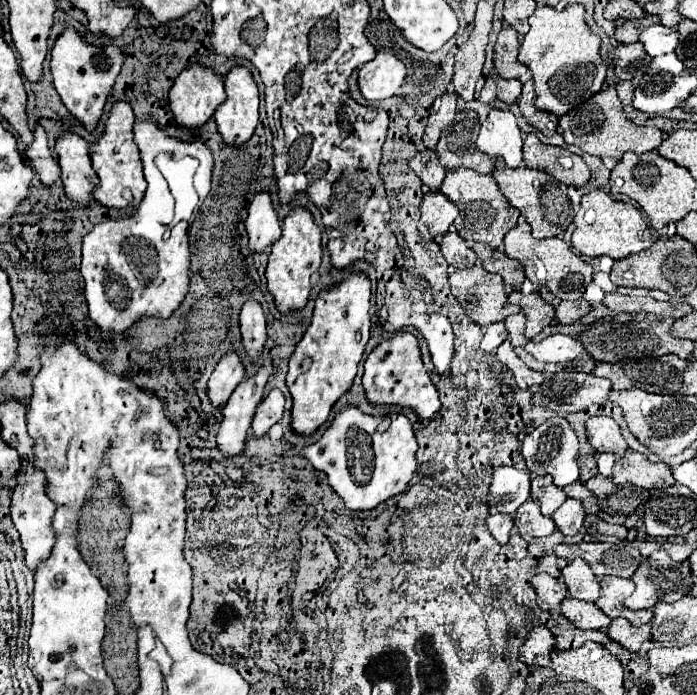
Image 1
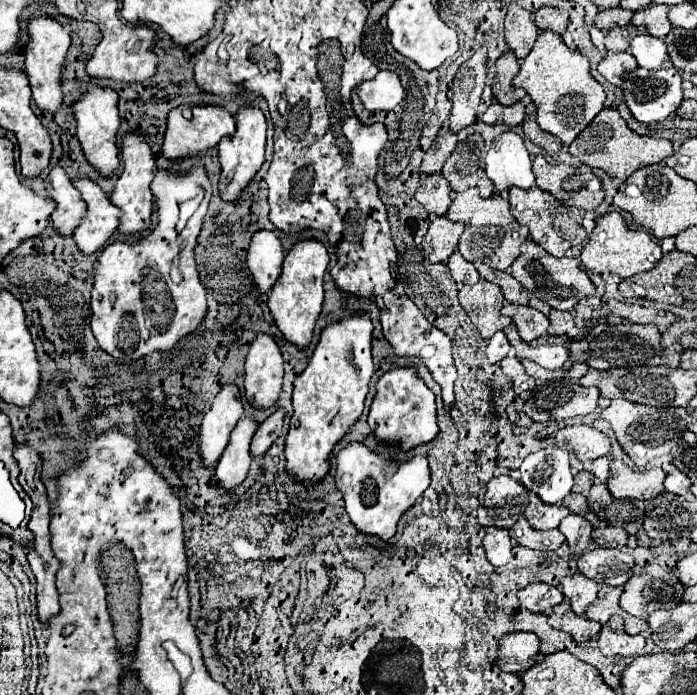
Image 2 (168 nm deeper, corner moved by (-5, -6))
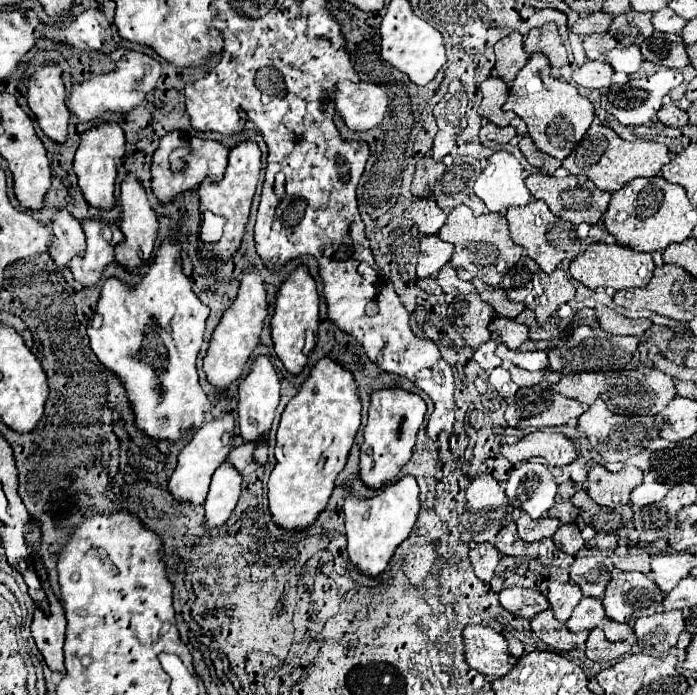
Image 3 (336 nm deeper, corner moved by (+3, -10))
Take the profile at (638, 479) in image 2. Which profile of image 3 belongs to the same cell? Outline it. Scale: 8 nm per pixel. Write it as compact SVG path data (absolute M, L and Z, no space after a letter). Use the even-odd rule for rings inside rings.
M592 465L588 473L588 493L598 505L622 507L630 503L634 487L642 483L642 471L638 467L624 467L618 473L608 471L604 465Z

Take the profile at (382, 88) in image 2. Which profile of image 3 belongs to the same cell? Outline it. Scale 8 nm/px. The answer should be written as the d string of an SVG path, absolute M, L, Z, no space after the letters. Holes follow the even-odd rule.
M340 81L336 109L352 131L366 131L382 123L388 111L388 95L376 83Z

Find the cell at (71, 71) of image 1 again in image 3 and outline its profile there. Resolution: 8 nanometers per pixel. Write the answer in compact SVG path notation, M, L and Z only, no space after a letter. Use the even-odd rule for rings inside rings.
M114 121L100 123L80 135L80 145L78 145L78 151L74 157L74 173L76 173L78 185L90 205L102 207L102 209L112 209L114 179L116 179L116 171L118 171L122 155L124 155L124 131Z

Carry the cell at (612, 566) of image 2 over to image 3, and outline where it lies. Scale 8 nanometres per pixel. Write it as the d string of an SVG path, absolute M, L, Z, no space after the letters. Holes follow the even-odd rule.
M582 557L576 559L570 567L570 579L580 585L582 593L588 597L602 597L604 587L608 587L610 573L614 569L614 563L610 557Z

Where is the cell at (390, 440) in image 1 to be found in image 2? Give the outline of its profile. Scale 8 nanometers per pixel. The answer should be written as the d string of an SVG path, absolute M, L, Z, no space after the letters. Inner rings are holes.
M350 443L336 455L336 487L344 495L346 513L354 527L364 535L390 541L396 535L400 517L416 503L430 485L426 455L416 455L406 463L384 461L362 443Z

